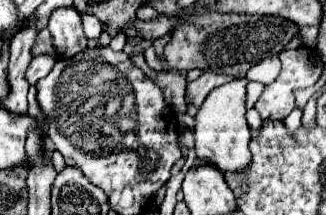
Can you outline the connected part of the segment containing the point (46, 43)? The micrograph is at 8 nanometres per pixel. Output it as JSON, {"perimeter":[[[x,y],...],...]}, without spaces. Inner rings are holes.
{"perimeter":[[[47,28],[43,29],[41,33],[39,33],[39,37],[37,37],[37,41],[35,41],[33,49],[35,49],[35,55],[45,53],[45,55],[51,55],[51,57],[55,57],[55,59],[59,59],[59,57],[61,57],[61,55],[59,55],[59,51],[53,47],[53,37]]]}

